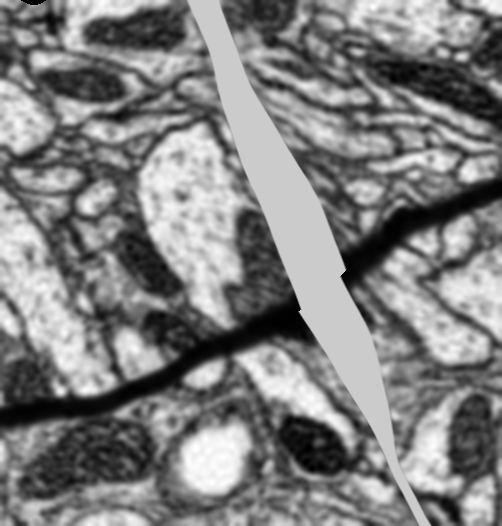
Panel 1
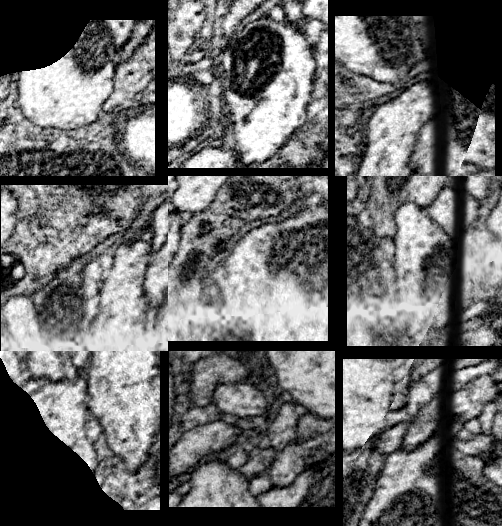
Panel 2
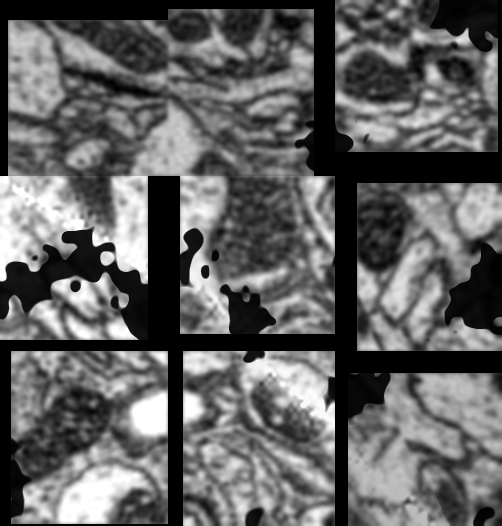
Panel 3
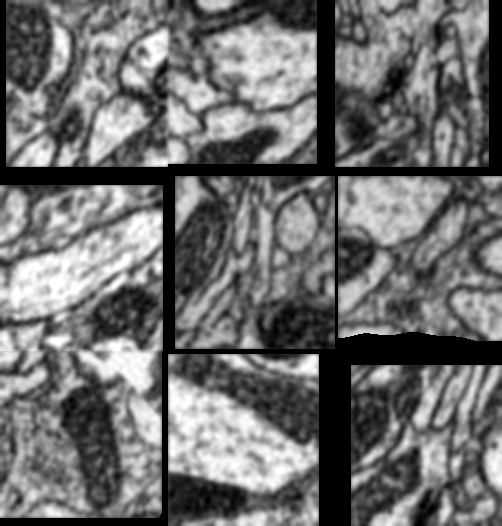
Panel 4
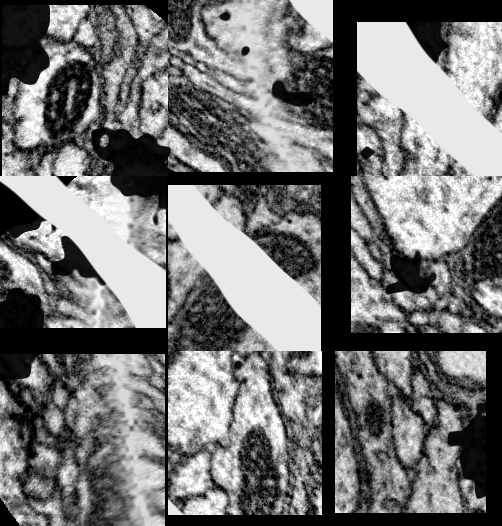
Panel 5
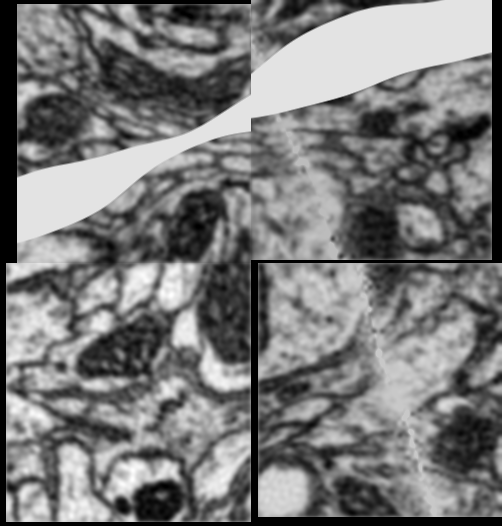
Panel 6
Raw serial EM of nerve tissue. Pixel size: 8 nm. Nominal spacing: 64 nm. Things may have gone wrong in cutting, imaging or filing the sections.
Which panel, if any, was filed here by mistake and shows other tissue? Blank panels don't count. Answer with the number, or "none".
none

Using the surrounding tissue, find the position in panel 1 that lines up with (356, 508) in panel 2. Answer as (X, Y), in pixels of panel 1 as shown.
(118, 74)

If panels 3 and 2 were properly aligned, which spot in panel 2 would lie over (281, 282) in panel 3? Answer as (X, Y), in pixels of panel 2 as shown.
(322, 195)

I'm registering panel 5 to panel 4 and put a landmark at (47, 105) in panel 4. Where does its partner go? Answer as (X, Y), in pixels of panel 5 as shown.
(339, 423)

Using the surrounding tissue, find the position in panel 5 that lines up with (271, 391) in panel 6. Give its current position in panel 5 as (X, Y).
(365, 404)

